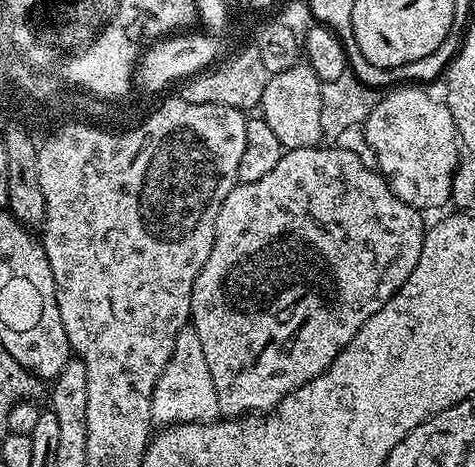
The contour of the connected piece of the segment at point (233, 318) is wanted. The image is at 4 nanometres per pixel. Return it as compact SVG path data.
M319 146L317 148L292 148L283 151L276 167L264 174L256 182L237 183L234 189L224 198L220 206L220 214L216 214L216 230L212 254L208 254L208 262L200 270L194 283L190 299L190 320L194 332L198 335L200 354L212 373L212 382L216 386L218 411L226 418L242 418L247 414L266 414L277 409L278 403L286 396L291 396L300 386L329 368L337 356L352 342L352 338L385 306L390 299L404 286L408 274L416 270L416 262L420 262L420 250L428 231L422 225L423 213L412 204L405 204L390 188L390 183L381 172L370 168L363 157L352 154L352 150L340 150L336 146Z

